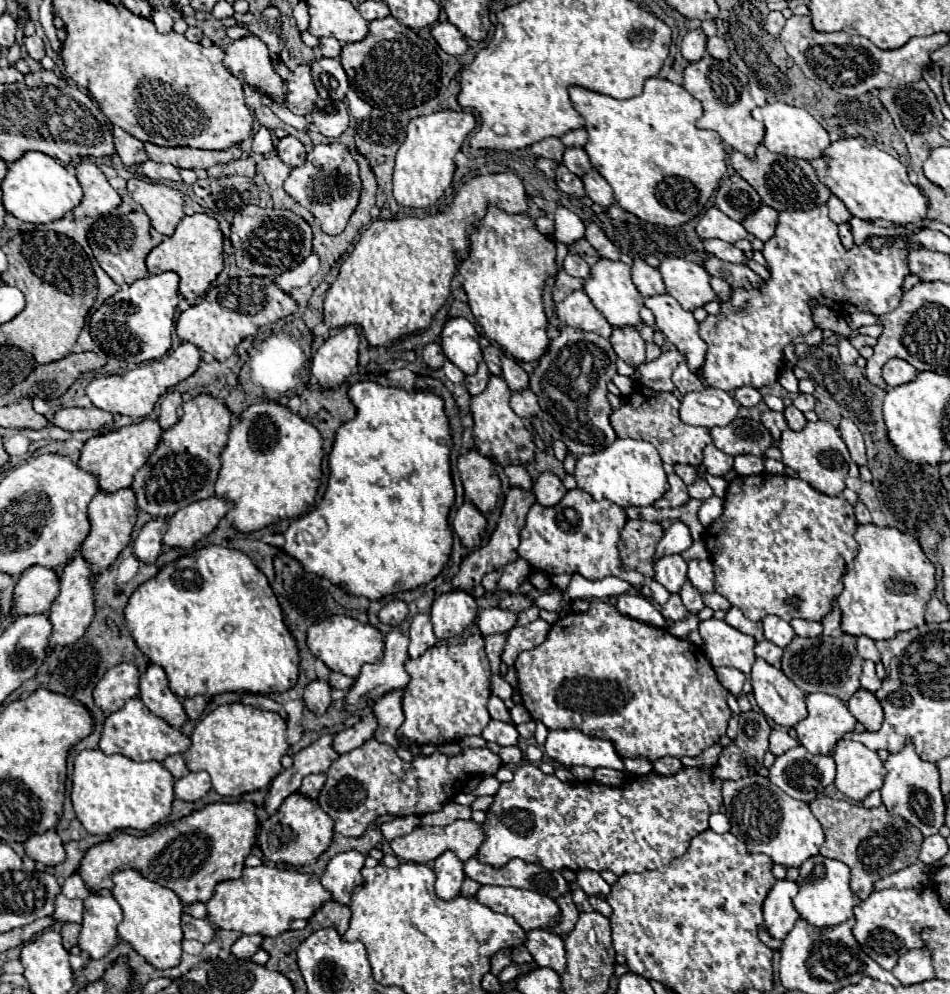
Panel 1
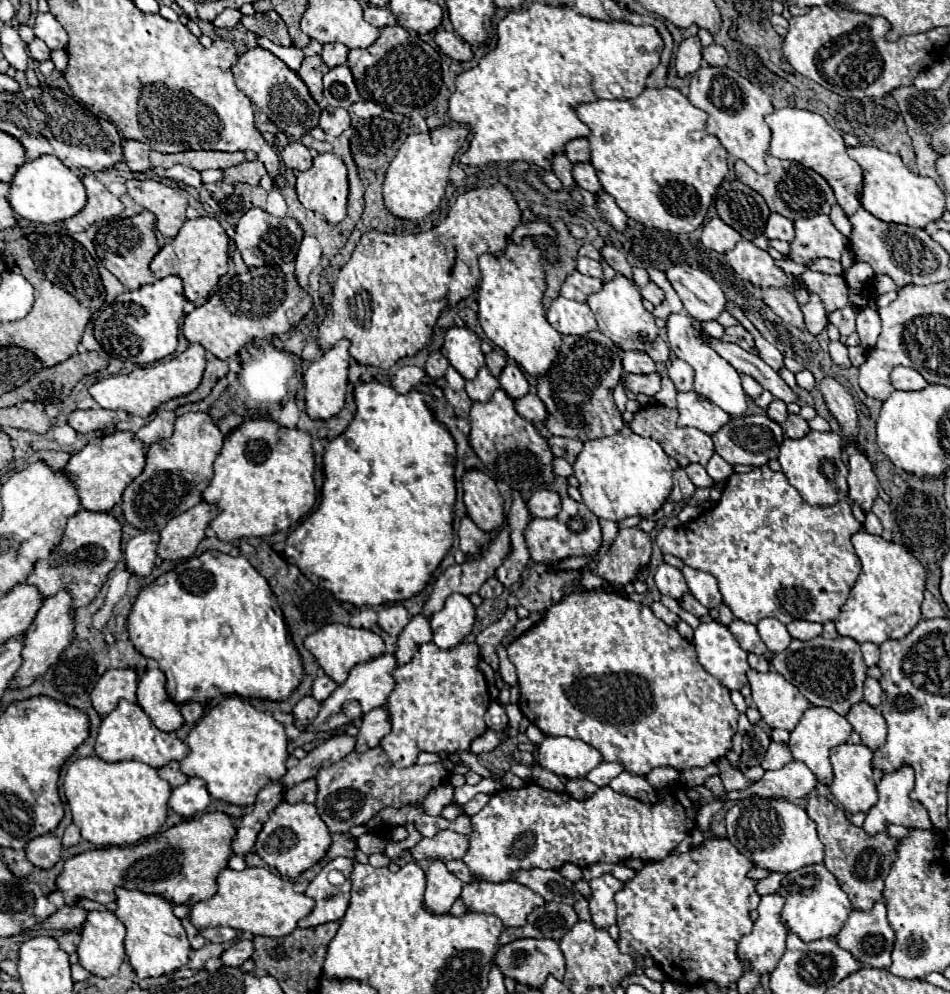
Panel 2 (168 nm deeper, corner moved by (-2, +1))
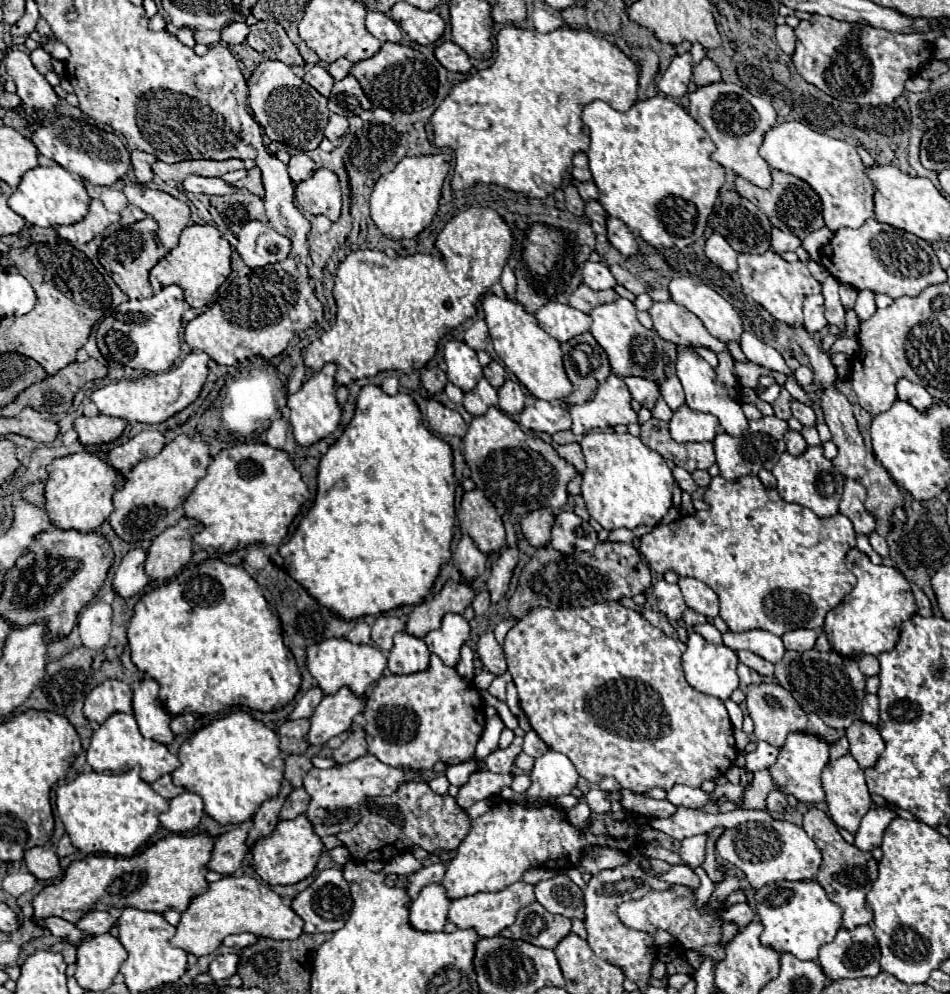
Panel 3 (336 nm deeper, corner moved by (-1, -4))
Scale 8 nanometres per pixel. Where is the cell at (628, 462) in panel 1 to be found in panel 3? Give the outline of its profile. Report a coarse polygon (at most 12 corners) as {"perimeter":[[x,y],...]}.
{"perimeter":[[587,434],[583,500],[605,530],[659,524],[665,460],[631,434]]}

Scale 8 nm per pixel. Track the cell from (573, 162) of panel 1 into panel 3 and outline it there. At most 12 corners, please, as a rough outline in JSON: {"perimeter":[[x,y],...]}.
{"perimeter":[[593,182],[575,184],[585,202],[599,198]]}

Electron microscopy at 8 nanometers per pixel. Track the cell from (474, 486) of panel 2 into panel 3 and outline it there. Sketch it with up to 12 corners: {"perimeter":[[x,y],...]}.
{"perimeter":[[479,490],[465,492],[459,526],[483,554],[499,552],[505,528]]}

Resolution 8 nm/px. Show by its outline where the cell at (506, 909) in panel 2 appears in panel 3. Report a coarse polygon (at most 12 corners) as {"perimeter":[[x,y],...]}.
{"perimeter":[[519,880],[493,894],[451,902],[447,920],[497,936],[519,908],[535,902]]}

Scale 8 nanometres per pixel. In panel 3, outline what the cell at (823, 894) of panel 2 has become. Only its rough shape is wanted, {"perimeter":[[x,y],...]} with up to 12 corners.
{"perimeter":[[815,880],[755,890],[761,944],[799,960],[841,928]]}

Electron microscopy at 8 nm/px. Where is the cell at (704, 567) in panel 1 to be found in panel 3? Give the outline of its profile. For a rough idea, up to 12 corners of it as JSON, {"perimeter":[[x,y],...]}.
{"perimeter":[[679,578],[691,610],[715,618],[717,594],[697,578]]}

